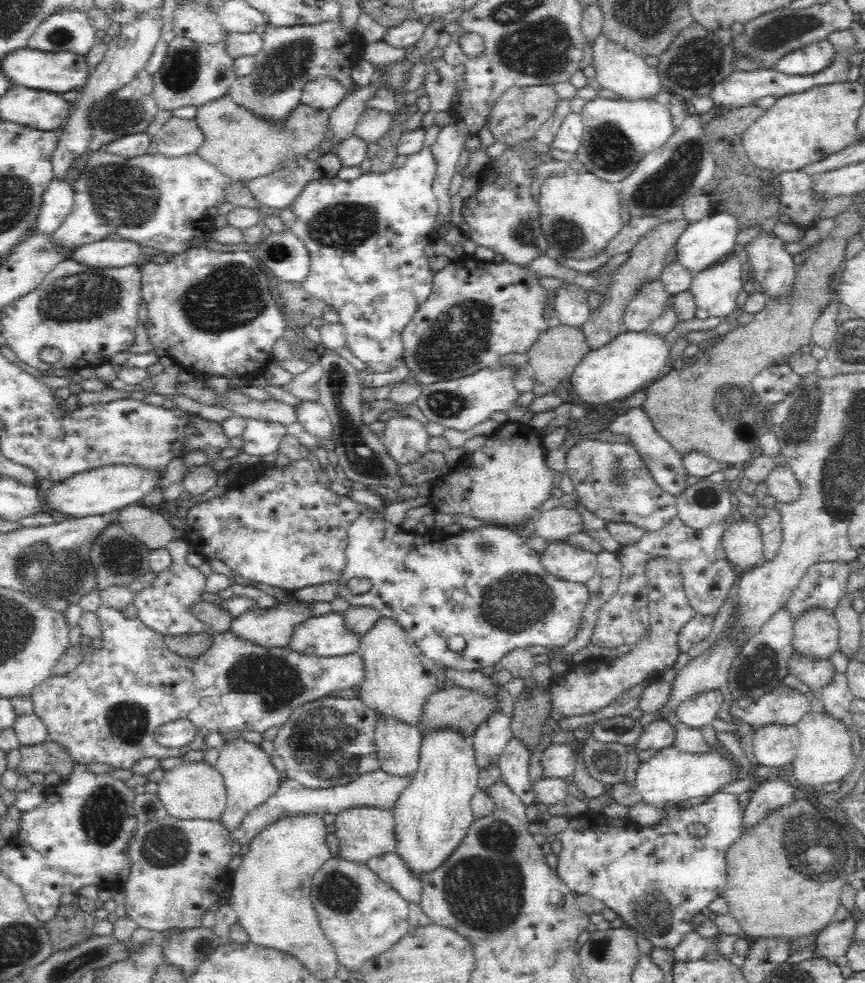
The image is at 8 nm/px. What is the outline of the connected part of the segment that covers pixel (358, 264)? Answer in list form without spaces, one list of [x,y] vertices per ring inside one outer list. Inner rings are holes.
[[[422,147],[420,152],[415,152],[406,157],[406,162],[384,174],[362,173],[354,180],[340,180],[337,176],[327,178],[324,175],[318,179],[308,180],[301,190],[299,196],[289,205],[296,220],[289,227],[291,232],[304,244],[309,255],[309,272],[302,280],[301,286],[314,296],[324,300],[327,305],[333,306],[339,313],[339,324],[344,328],[345,338],[349,345],[349,350],[366,366],[374,372],[390,371],[401,363],[400,354],[403,350],[401,333],[409,324],[412,313],[416,312],[418,304],[424,302],[430,296],[433,286],[434,271],[430,269],[429,261],[424,254],[424,248],[430,242],[430,238],[439,230],[439,205],[433,192],[433,180],[437,171],[437,162],[433,157],[431,147]]]

